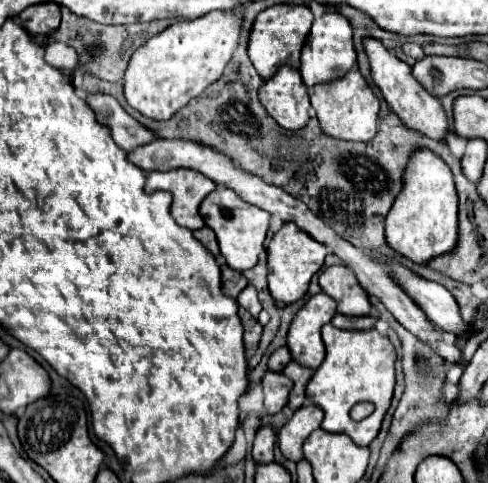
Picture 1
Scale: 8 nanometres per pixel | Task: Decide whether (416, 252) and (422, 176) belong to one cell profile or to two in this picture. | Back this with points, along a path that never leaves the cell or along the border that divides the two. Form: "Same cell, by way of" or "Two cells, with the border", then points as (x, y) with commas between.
Same cell, by way of (424, 233)

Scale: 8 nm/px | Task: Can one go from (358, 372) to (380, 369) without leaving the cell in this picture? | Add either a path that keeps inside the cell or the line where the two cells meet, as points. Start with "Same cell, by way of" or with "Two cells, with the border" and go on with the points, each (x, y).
Same cell, by way of (371, 376)

